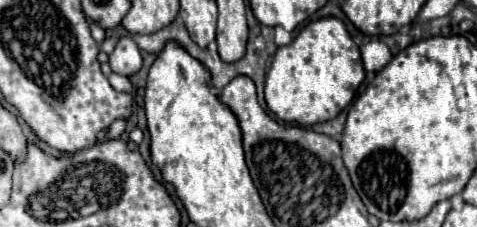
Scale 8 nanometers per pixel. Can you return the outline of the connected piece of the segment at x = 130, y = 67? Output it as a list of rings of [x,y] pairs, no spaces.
[[[124,36],[118,40],[114,52],[110,54],[110,68],[112,72],[122,76],[132,76],[142,68],[140,48],[130,36]]]

